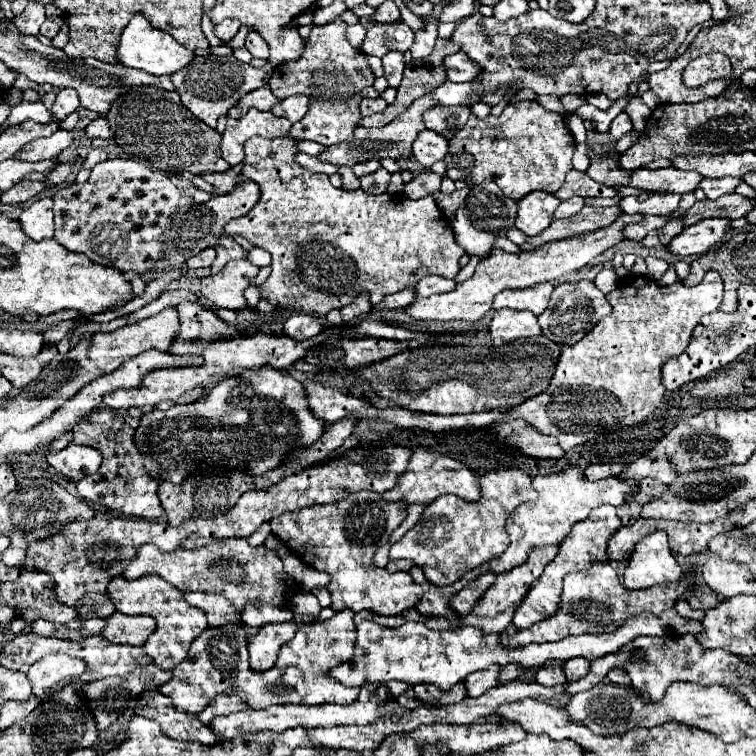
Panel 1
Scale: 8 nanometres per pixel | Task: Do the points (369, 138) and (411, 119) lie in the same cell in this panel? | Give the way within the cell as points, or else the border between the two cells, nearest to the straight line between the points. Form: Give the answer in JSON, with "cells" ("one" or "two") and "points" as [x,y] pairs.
{"cells":"one","points":[[391,133]]}

